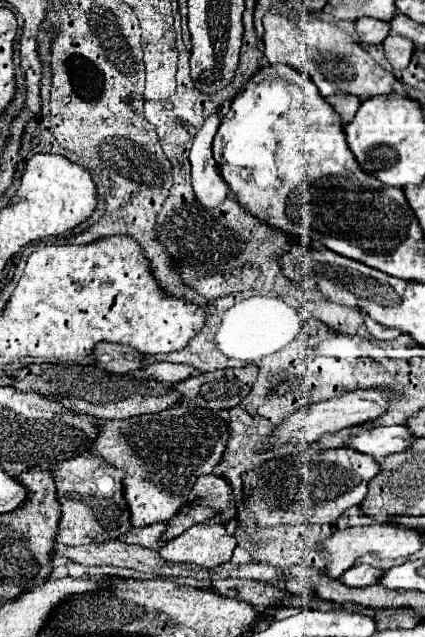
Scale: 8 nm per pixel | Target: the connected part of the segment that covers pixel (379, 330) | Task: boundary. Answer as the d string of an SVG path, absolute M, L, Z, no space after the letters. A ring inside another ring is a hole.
M369 320L369 322L367 322L367 328L371 330L371 334L373 334L377 340L393 340L393 338L399 336L397 330L393 330L393 328L385 328L385 326L377 324L375 320Z

